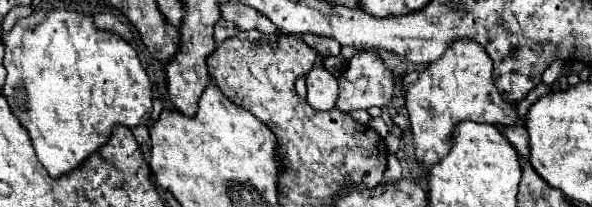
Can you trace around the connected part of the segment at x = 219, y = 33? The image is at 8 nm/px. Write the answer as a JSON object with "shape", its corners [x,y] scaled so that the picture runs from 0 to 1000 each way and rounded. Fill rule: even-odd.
{"shape":[[[368,92],[361,121],[361,188],[372,208],[378,188],[385,188],[385,169],[402,169],[402,130],[395,130],[395,111]]]}

